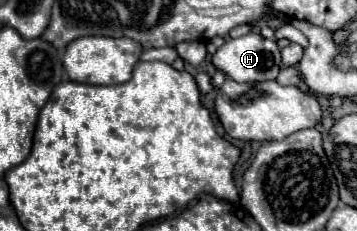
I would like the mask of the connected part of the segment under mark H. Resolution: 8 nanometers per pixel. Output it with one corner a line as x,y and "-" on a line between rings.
249,32
241,38
227,38
225,44
219,46
217,52
211,56
211,62
217,70
221,70
227,78
235,82
263,82
277,78
281,66
281,54
275,40
263,38
257,32

